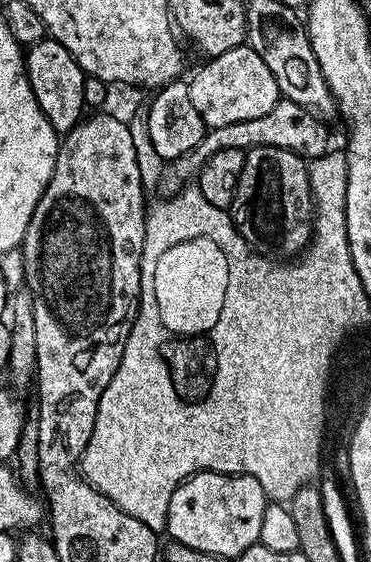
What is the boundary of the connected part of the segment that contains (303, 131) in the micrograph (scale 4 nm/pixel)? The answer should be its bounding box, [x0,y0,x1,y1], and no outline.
[162,97,331,196]

